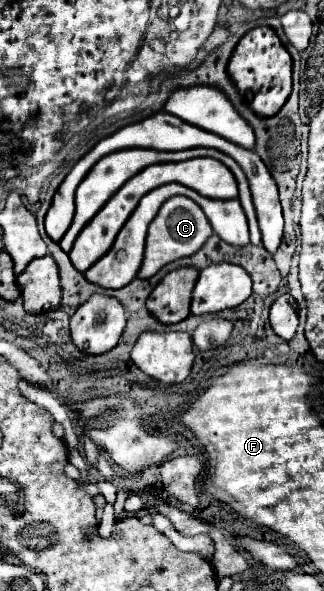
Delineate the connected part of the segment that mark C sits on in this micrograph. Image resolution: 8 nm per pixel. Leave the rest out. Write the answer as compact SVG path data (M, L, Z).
M172 196L170 200L164 202L164 206L160 208L160 212L156 214L156 218L152 220L152 224L148 228L146 252L144 252L142 266L138 270L138 278L142 278L142 280L152 278L162 266L166 266L178 258L196 254L210 236L212 236L212 226L208 222L208 218L204 216L202 208L190 198Z

